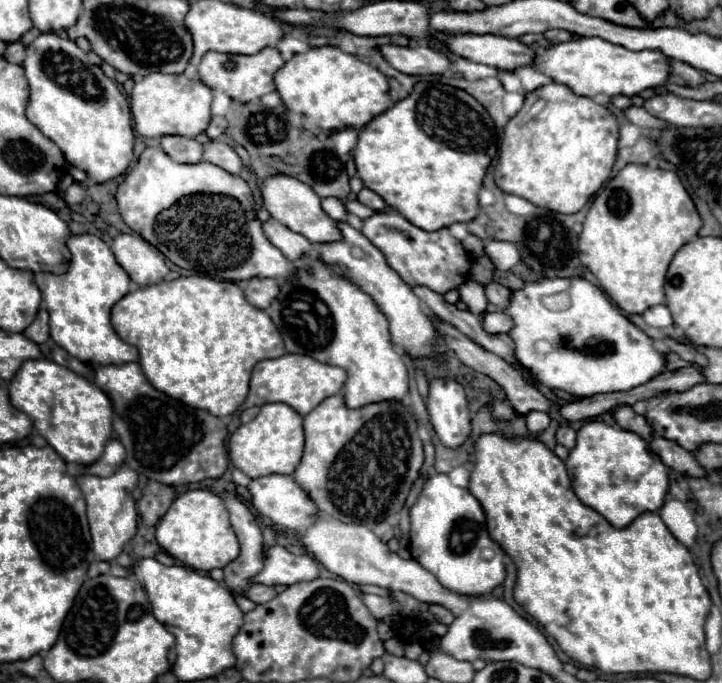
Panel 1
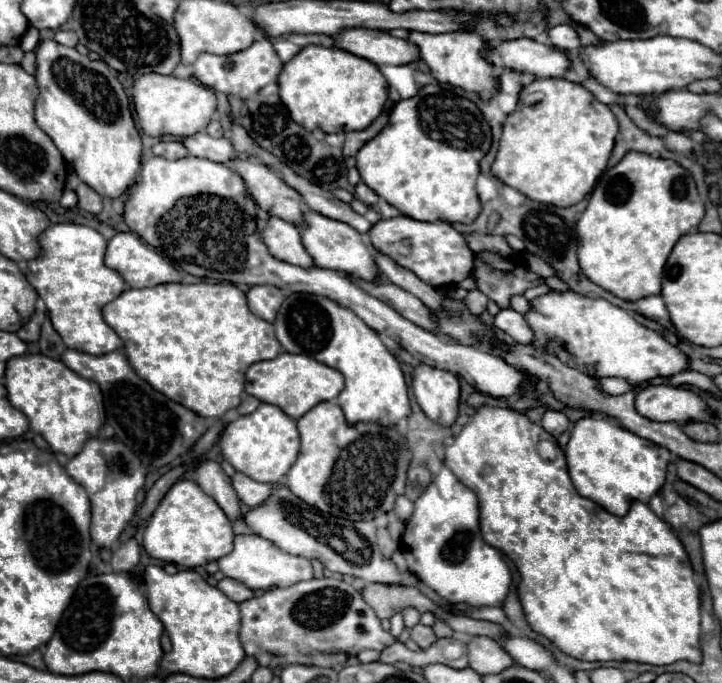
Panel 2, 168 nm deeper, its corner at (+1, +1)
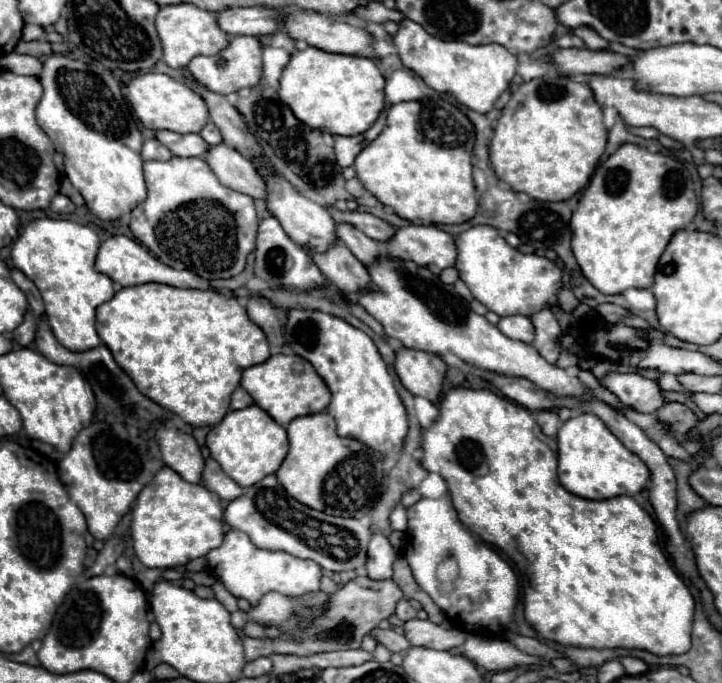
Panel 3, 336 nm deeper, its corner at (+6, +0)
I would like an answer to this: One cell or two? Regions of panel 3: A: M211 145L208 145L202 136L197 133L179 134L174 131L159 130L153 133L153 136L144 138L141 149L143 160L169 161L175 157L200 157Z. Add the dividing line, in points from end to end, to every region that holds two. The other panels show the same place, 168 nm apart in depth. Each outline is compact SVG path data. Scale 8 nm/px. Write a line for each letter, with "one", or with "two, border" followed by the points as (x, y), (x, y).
A: two, border (152, 136), (157, 138), (172, 156)

